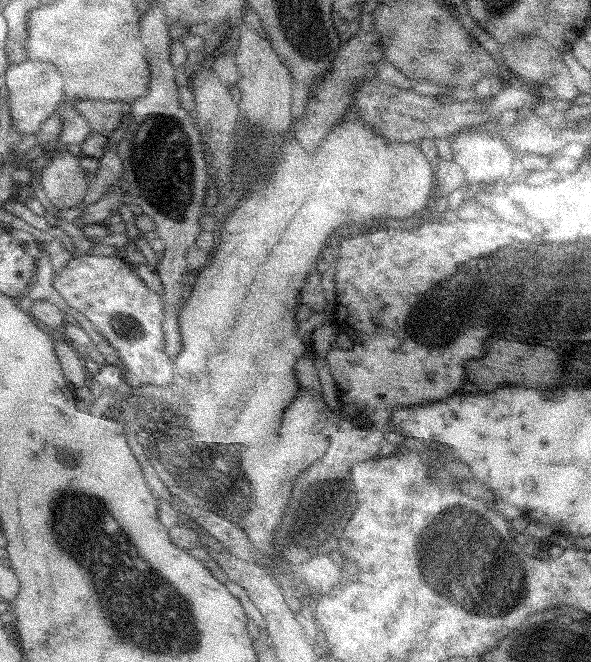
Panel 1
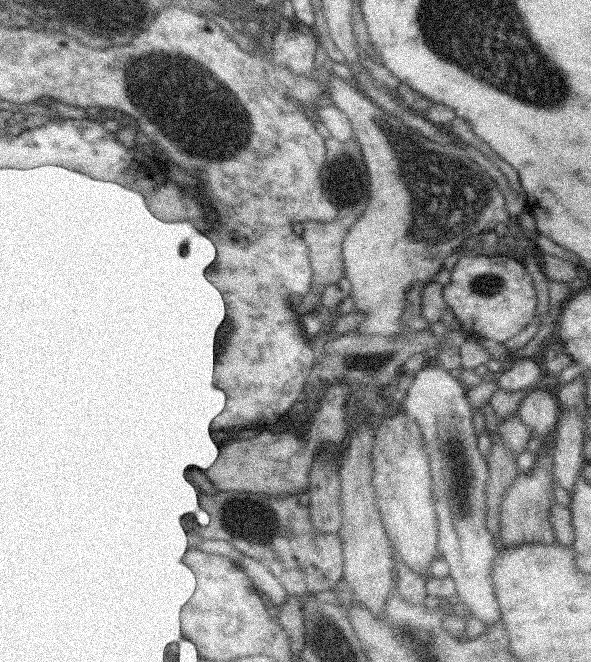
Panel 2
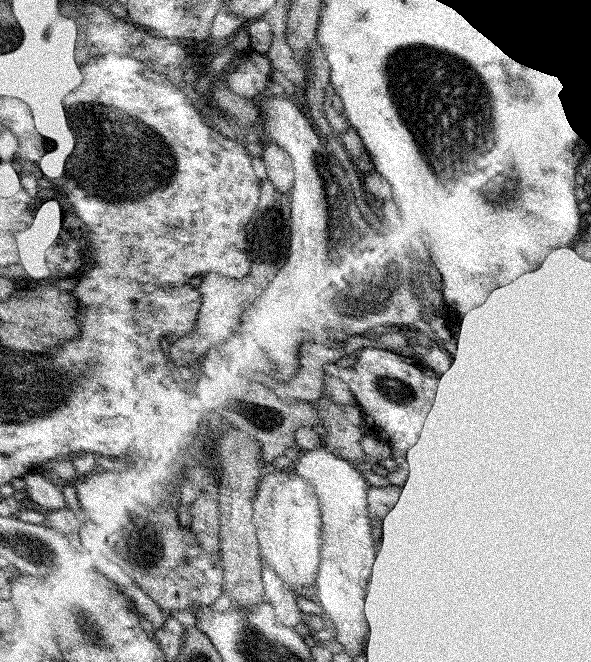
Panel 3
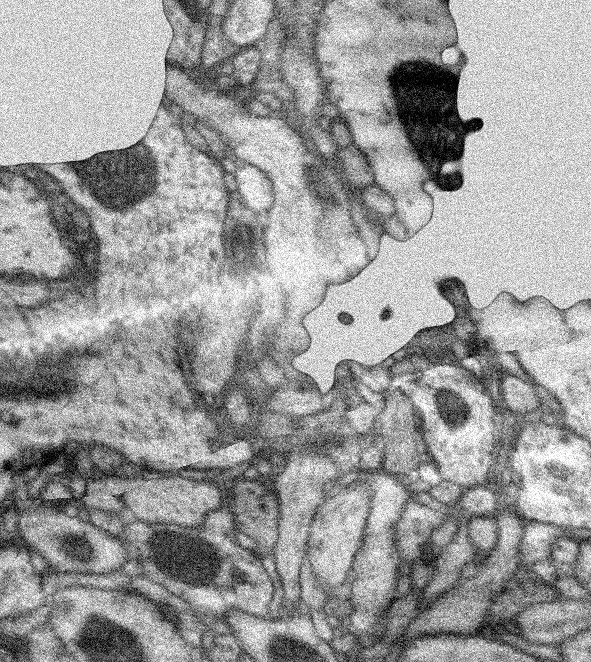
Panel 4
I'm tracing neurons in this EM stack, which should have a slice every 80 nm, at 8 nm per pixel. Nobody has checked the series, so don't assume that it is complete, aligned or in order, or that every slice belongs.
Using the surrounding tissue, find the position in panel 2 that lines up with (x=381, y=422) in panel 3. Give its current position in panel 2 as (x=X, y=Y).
(x=473, y=324)

